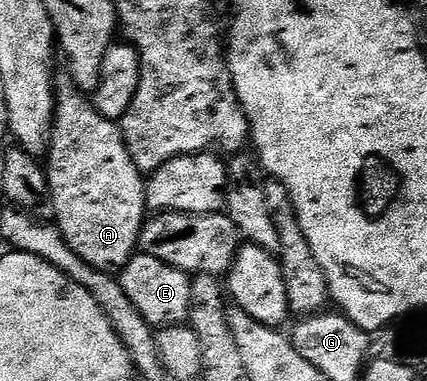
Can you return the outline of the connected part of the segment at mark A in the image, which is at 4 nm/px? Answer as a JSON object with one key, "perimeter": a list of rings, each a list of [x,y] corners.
{"perimeter":[[[67,77],[57,83],[55,117],[51,128],[51,146],[45,156],[45,170],[53,219],[69,249],[97,269],[108,273],[122,271],[131,256],[136,254],[139,234],[148,214],[145,175],[137,169],[133,157],[129,157],[120,124],[102,115],[94,102],[85,97],[84,92]]]}

